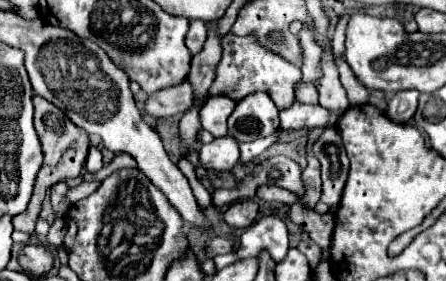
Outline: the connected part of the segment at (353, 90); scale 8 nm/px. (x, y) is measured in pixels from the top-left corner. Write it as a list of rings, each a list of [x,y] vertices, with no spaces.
[[[340,57],[336,61],[338,65],[338,73],[340,73],[340,81],[348,93],[348,101],[350,105],[362,105],[368,101],[368,91],[364,91],[364,87],[360,87],[360,83],[356,83],[356,77],[352,77],[352,69],[344,63],[344,57]]]

